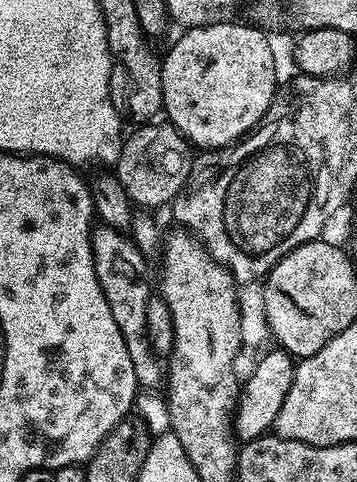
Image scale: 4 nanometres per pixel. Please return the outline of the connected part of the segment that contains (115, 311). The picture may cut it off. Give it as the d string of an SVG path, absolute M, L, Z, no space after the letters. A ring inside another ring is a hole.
M97 224L92 227L93 263L95 276L99 280L99 288L103 288L103 296L107 300L107 308L111 308L111 316L115 316L115 324L119 324L119 332L123 332L123 344L127 344L127 352L131 356L131 368L135 368L138 387L157 388L162 385L163 362L154 354L145 336L147 326L147 300L151 296L149 278L145 275L147 258L141 254L128 233L113 230L110 226Z

